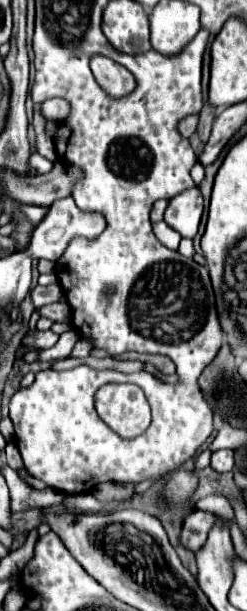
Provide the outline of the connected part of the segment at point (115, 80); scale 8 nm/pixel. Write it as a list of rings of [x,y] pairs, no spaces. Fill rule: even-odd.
[[[93,55],[91,57],[91,71],[93,71],[97,83],[111,97],[123,97],[135,89],[133,75],[123,65],[119,65],[117,61],[113,61],[105,55]]]

